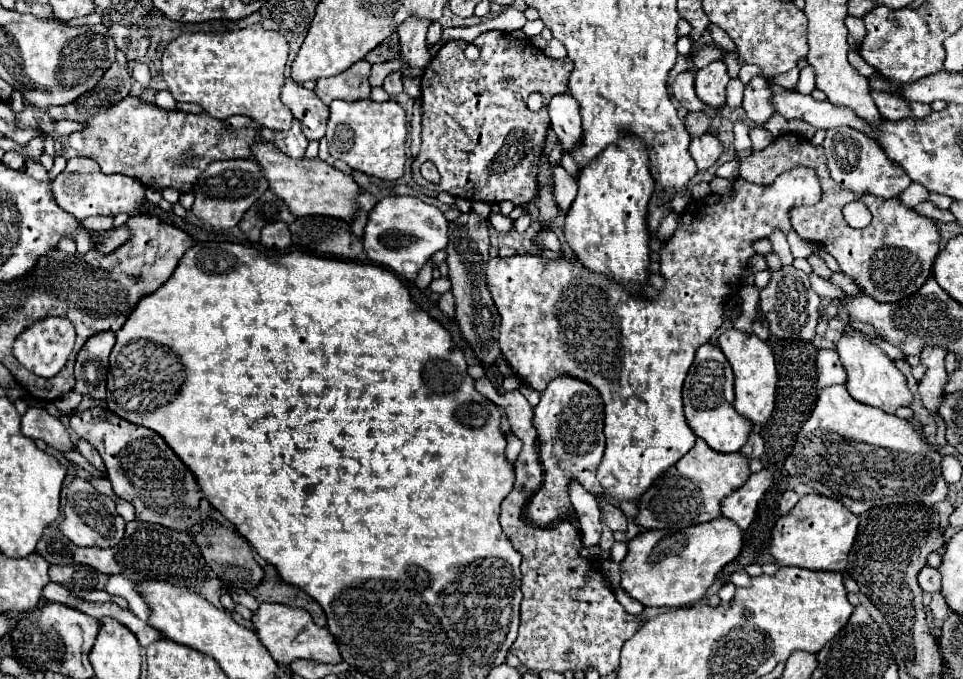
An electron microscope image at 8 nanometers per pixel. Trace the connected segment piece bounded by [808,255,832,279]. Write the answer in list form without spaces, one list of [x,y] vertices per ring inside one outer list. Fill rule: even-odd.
[[[810,255],[810,257],[808,257],[808,261],[810,261],[810,265],[812,265],[812,269],[814,269],[814,273],[816,273],[816,275],[820,275],[822,279],[830,279],[832,271],[826,267],[826,263],[824,263],[824,259],[822,259],[822,257],[818,257],[818,255]]]

